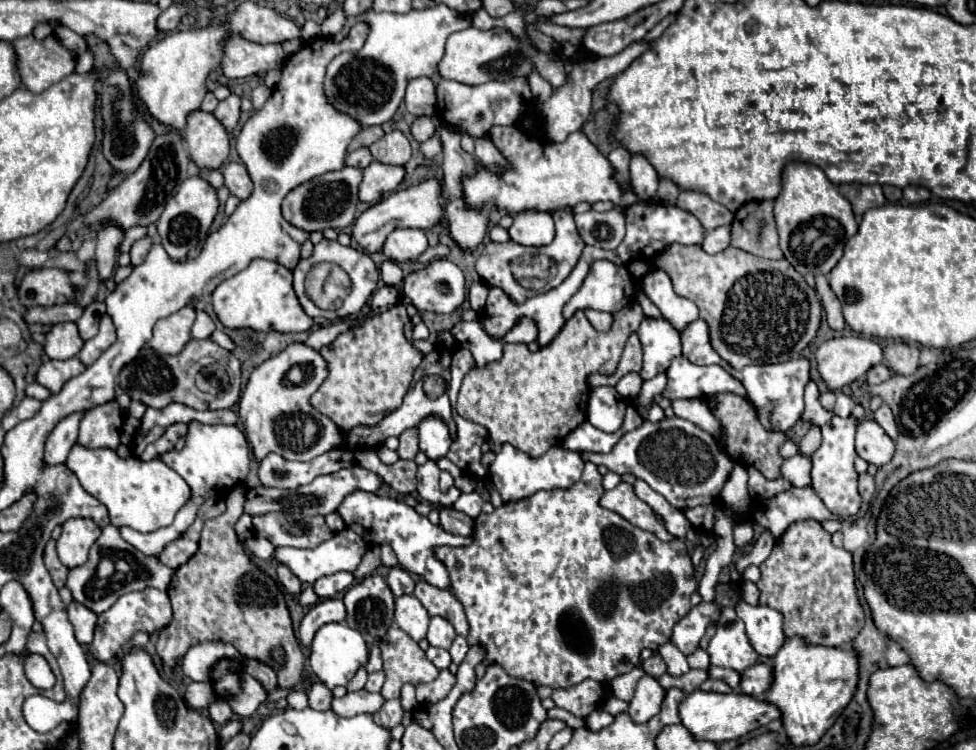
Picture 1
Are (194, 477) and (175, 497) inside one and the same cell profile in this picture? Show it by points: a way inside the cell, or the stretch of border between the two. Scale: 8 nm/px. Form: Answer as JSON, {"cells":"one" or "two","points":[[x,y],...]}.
{"cells":"two","points":[[130,527],[144,534],[168,527],[173,522],[179,509],[190,499],[189,485],[185,483],[185,480],[177,472],[167,467],[159,458]]}

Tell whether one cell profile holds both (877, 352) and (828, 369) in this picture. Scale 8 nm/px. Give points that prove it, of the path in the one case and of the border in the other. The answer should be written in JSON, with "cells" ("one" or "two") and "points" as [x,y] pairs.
{"cells":"one","points":[[828,367]]}

